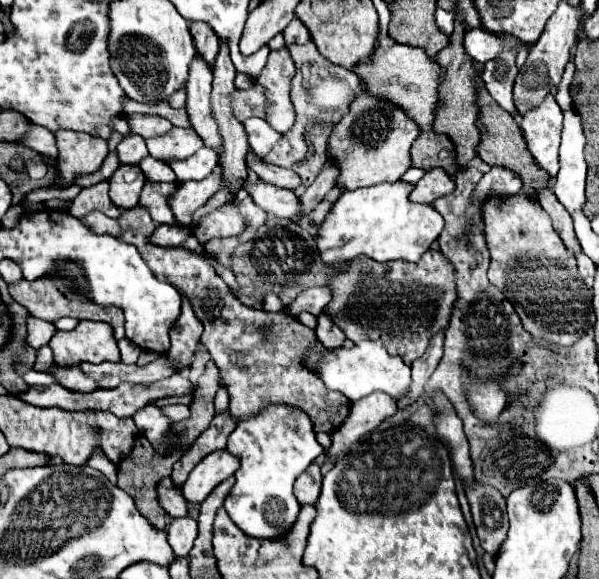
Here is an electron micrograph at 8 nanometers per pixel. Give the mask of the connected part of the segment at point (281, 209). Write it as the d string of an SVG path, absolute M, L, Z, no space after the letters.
M249 173L249 181L245 181L245 189L253 197L253 201L269 215L293 219L297 217L297 213L301 213L301 201L293 191L277 189L275 185L259 181L255 173Z

